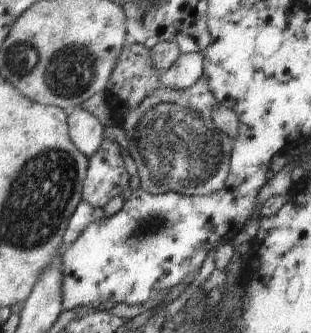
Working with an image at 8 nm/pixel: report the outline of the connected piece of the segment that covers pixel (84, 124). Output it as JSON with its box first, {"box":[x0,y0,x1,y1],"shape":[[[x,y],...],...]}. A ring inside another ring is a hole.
{"box":[67,105,104,158],"shape":[[[80,105],[67,115],[70,139],[87,158],[94,155],[104,141],[104,126]]]}

